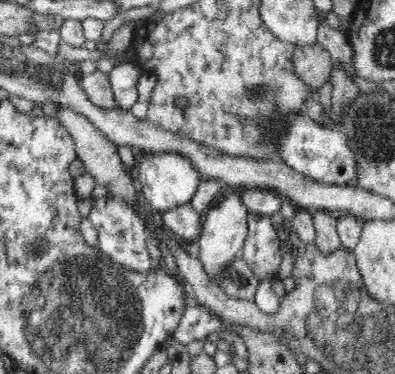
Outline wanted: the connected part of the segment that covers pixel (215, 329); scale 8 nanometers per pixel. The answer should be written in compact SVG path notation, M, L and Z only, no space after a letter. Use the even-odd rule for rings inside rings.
M194 302L185 311L179 325L174 331L175 341L181 345L203 341L212 338L221 331L225 322L219 318L208 317L208 308Z

